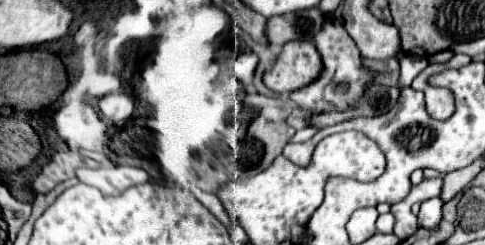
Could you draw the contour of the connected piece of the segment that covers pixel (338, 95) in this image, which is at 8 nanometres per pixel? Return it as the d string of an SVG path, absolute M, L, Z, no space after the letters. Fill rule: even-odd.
M335 18L331 22L327 22L327 26L323 26L323 30L313 40L315 40L315 46L325 64L323 76L319 76L319 82L313 82L311 86L291 94L291 100L303 108L311 108L311 110L319 110L319 112L345 110L359 98L359 94L363 94L363 86L365 86L365 78L367 78L367 72L361 70L363 58L355 46L353 38L347 34L347 30L341 26L341 22Z

